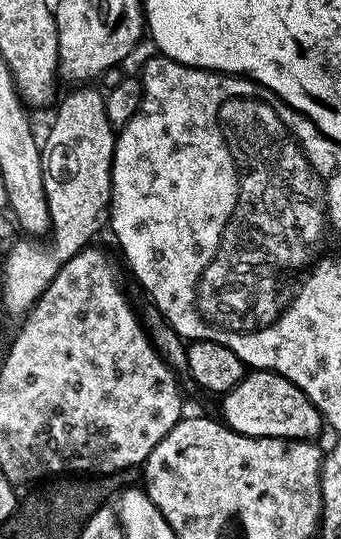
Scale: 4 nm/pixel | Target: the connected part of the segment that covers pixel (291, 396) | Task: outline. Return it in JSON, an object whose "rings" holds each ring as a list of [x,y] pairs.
{"rings":[[[254,369],[246,372],[245,377],[239,382],[230,393],[224,394],[223,401],[225,406],[222,407],[220,416],[224,424],[236,433],[242,433],[248,437],[284,437],[286,439],[313,439],[316,433],[323,429],[323,418],[321,412],[283,375],[278,373],[268,373],[266,369]]]}

